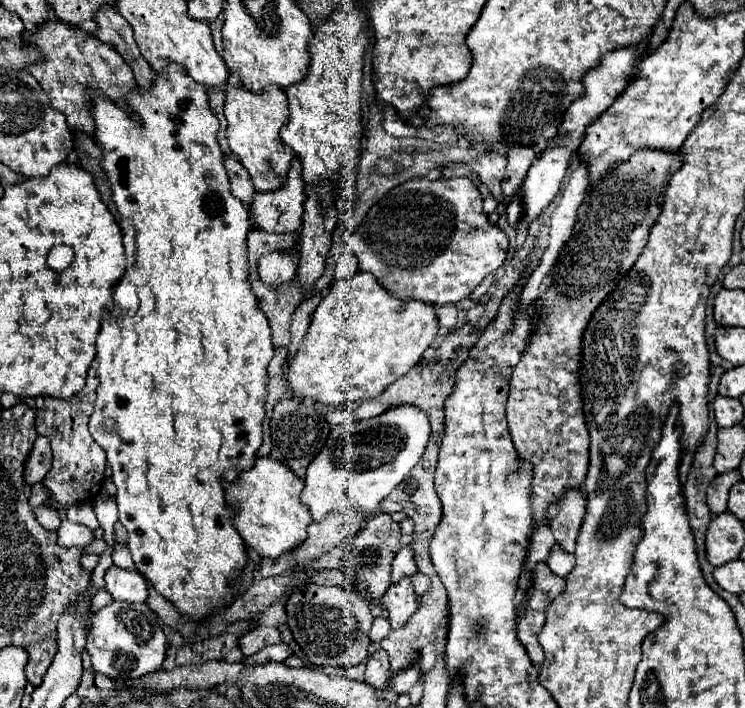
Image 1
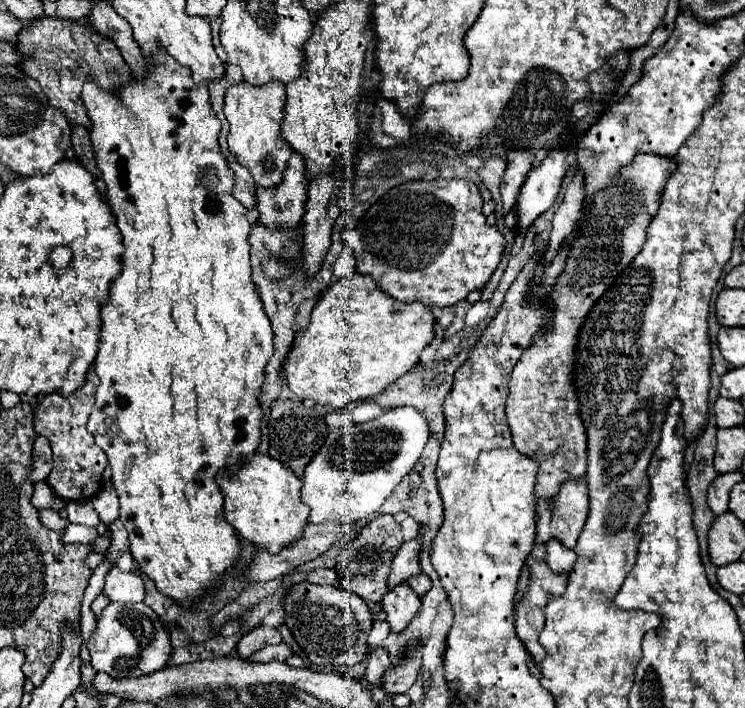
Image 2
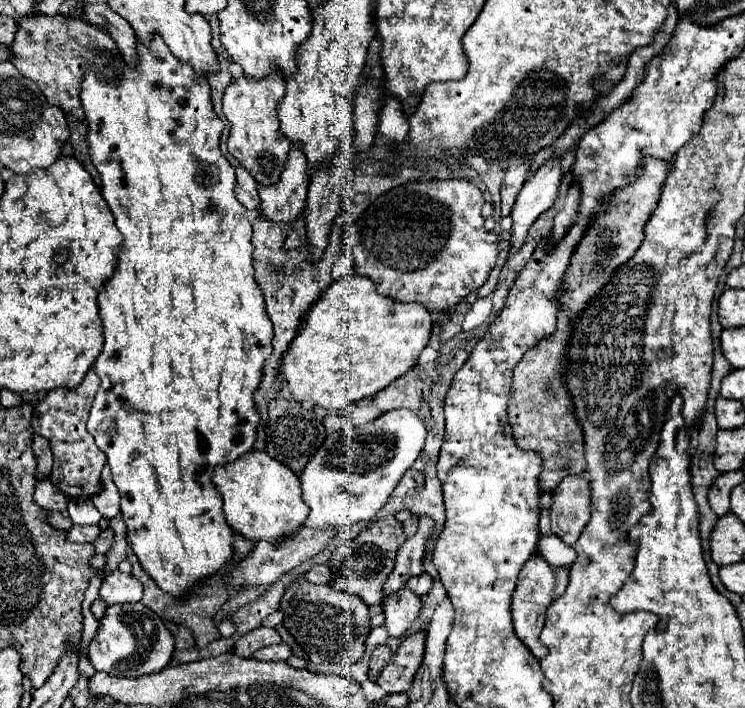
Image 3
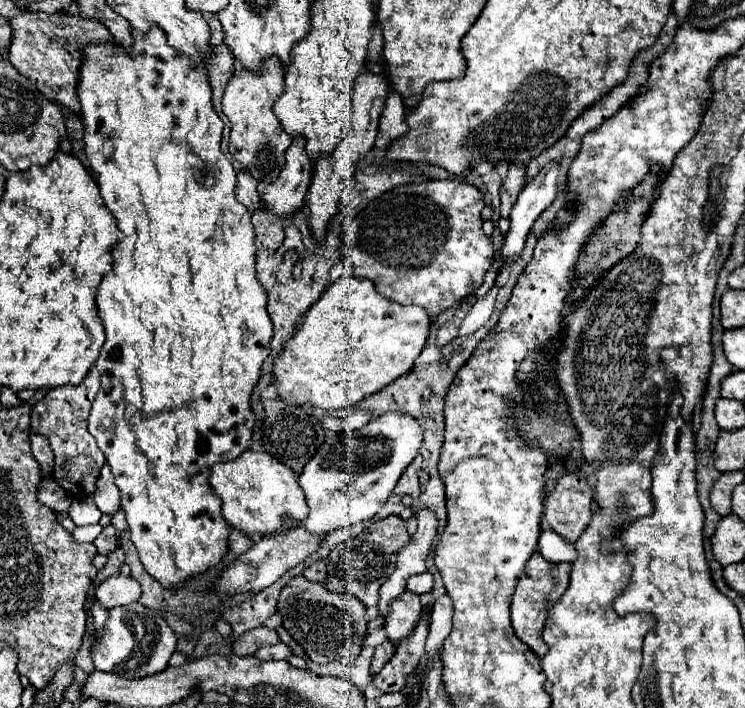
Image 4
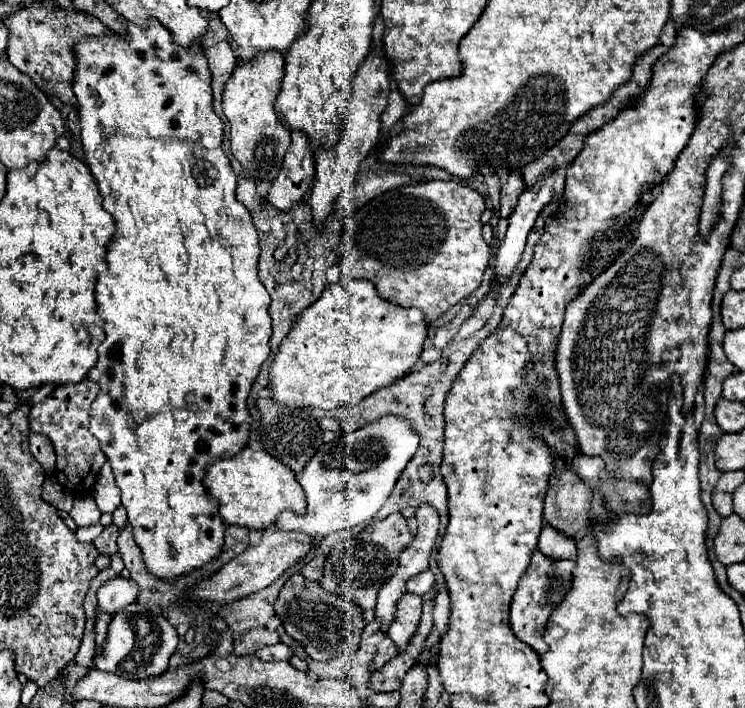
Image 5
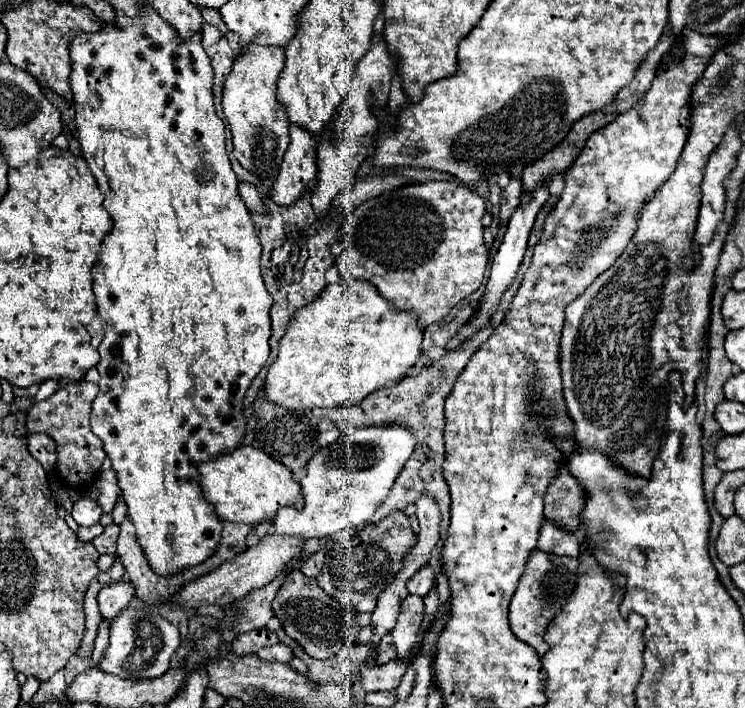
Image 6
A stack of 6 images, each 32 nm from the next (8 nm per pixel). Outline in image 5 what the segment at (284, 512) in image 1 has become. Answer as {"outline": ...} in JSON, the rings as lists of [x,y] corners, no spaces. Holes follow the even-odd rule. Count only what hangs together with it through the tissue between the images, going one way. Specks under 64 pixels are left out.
{"outline":[[[244,448],[234,458],[218,460],[206,468],[204,484],[210,496],[220,502],[220,516],[228,524],[244,526],[248,530],[274,528],[278,514],[284,510],[290,510],[298,516],[304,516],[306,512],[304,490],[298,484],[296,474],[288,466],[280,464],[276,458],[268,456],[268,452]]]}

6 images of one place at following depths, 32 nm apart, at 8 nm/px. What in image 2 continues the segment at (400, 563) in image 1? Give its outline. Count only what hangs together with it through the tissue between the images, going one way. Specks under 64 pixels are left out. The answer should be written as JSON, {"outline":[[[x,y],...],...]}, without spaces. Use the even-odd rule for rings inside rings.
{"outline":[[[410,540],[410,542],[402,544],[402,548],[398,550],[398,554],[396,554],[394,562],[392,562],[388,590],[396,588],[400,582],[404,582],[410,576],[416,576],[420,572],[418,554],[420,554],[420,542],[418,540]]]}

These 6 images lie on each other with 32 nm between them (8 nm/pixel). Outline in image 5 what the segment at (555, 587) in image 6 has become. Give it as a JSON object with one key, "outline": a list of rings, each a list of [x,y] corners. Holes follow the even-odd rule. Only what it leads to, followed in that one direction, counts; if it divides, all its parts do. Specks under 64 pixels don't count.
{"outline":[[[536,550],[532,554],[530,564],[528,564],[524,576],[520,578],[520,584],[518,584],[516,594],[512,598],[512,604],[510,604],[512,630],[538,656],[548,652],[548,644],[544,642],[542,634],[544,634],[544,628],[546,628],[546,622],[548,622],[552,610],[562,602],[564,594],[572,586],[572,570],[574,570],[574,562],[572,560],[550,560],[542,552]]]}

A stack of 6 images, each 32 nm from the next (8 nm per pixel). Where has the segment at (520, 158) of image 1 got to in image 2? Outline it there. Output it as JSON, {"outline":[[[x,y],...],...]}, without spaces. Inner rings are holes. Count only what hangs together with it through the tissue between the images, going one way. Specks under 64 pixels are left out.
{"outline":[[[514,150],[508,154],[508,166],[506,166],[506,174],[502,178],[502,188],[500,188],[504,214],[508,214],[508,210],[516,204],[516,196],[520,194],[520,188],[532,164],[534,164],[534,152]]]}

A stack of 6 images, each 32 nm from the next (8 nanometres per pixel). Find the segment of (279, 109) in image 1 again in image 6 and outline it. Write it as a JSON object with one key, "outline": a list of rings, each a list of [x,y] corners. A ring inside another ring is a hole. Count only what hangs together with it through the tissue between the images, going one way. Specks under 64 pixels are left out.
{"outline":[[[252,46],[236,58],[234,68],[224,84],[222,108],[230,122],[232,146],[236,160],[260,180],[276,178],[282,156],[290,144],[288,118],[276,100],[276,82],[284,68],[284,52],[278,46]]]}

